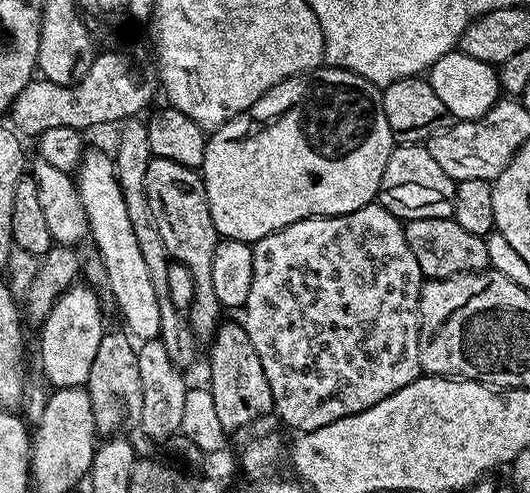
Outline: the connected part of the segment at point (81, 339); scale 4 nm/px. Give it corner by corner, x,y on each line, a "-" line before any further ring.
80,282
73,284
58,297
48,317
39,325
40,368
53,389
82,388
88,383
94,354
98,354
98,342
102,342
106,331
96,292
95,287

